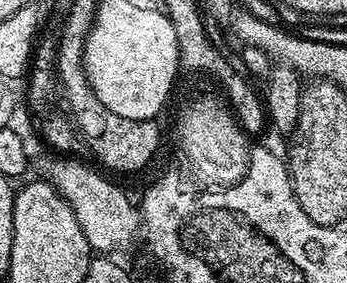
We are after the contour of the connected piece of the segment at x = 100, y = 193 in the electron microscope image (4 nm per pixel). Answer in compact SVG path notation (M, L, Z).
M51 154L48 160L39 164L42 179L59 191L73 210L77 222L81 226L81 234L89 242L89 246L99 254L115 254L118 248L127 248L141 232L141 212L135 204L114 184L106 180L99 172L94 172L79 158L64 158L59 154Z

